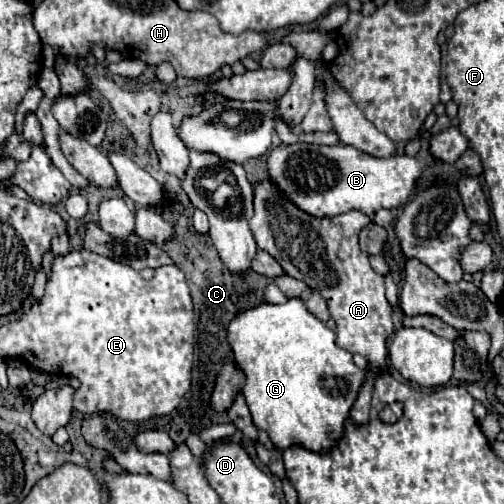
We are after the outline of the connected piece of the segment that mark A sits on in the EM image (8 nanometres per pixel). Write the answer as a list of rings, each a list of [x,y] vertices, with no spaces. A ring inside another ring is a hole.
[[[270,181],[258,183],[254,187],[254,217],[250,219],[250,229],[258,247],[270,253],[280,263],[286,275],[304,281],[308,287],[316,289],[326,299],[328,311],[332,319],[336,321],[336,335],[338,335],[336,343],[350,353],[364,355],[372,365],[380,369],[384,367],[384,361],[386,361],[386,339],[394,333],[394,325],[390,317],[392,307],[388,305],[384,297],[384,275],[376,273],[370,267],[368,253],[364,253],[358,243],[360,231],[368,225],[368,221],[370,217],[366,217],[360,211],[350,211],[346,215],[336,215],[328,219],[316,219],[300,211],[298,207],[292,207],[288,199],[282,199]]]

